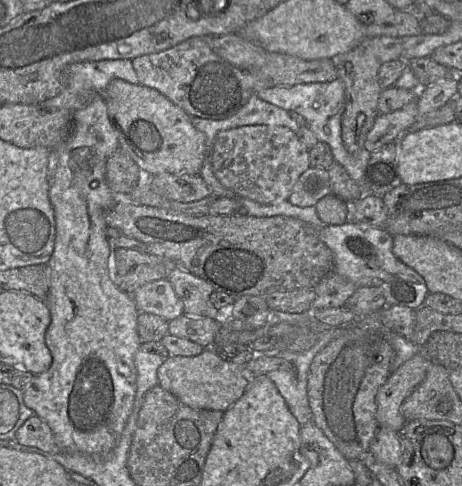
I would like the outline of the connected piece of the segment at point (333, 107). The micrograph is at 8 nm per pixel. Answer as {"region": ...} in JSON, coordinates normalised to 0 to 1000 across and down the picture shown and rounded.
{"region":[[[736,160],[714,169],[656,171],[634,177],[595,177],[558,187],[554,195],[565,206],[617,224],[619,228],[636,228],[649,235],[662,247],[665,261],[684,278],[688,288],[708,294],[714,300],[723,333],[738,337],[751,350],[758,364],[779,379],[790,393],[792,348],[803,325],[803,313],[786,302],[773,319],[760,319],[742,296],[738,282],[738,243],[747,226],[747,175]]]}

